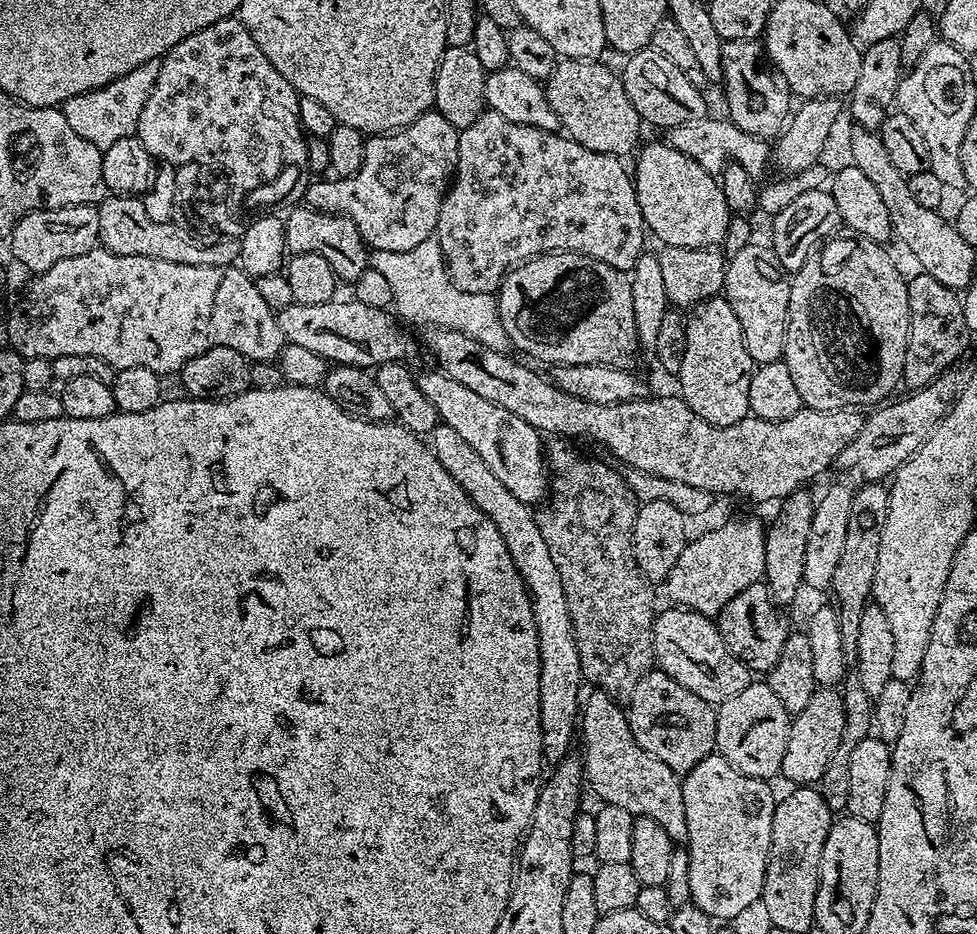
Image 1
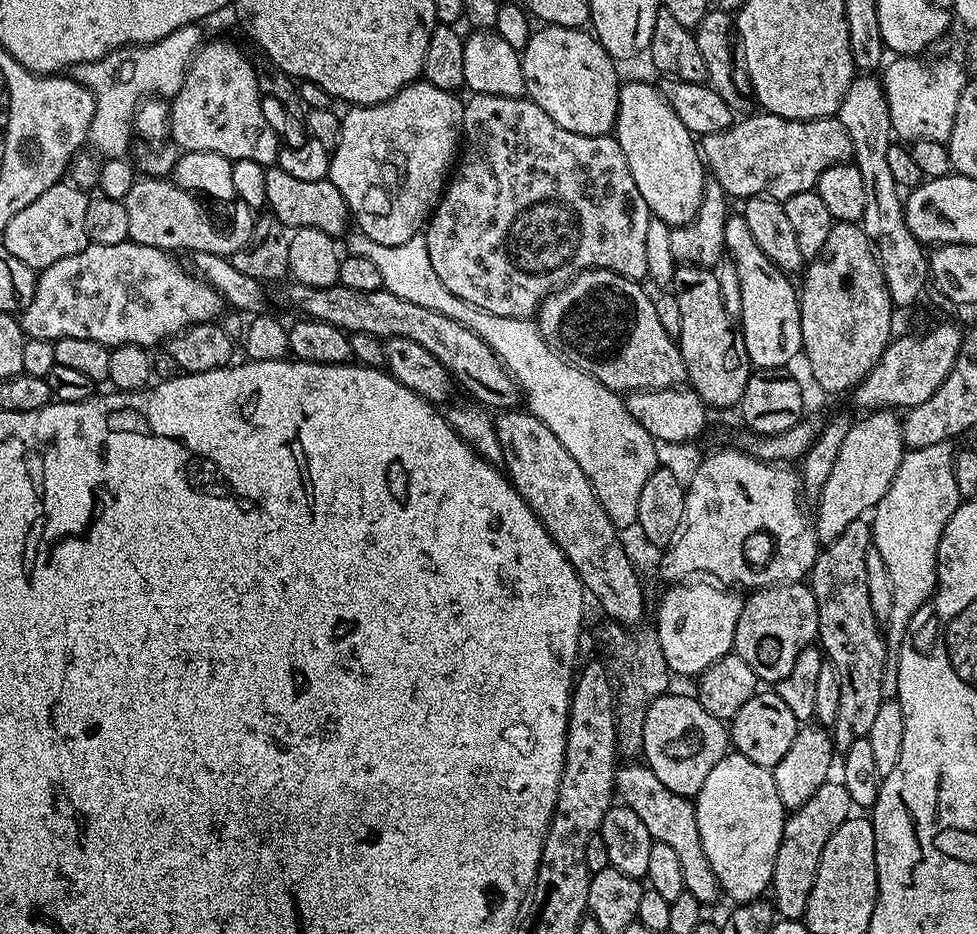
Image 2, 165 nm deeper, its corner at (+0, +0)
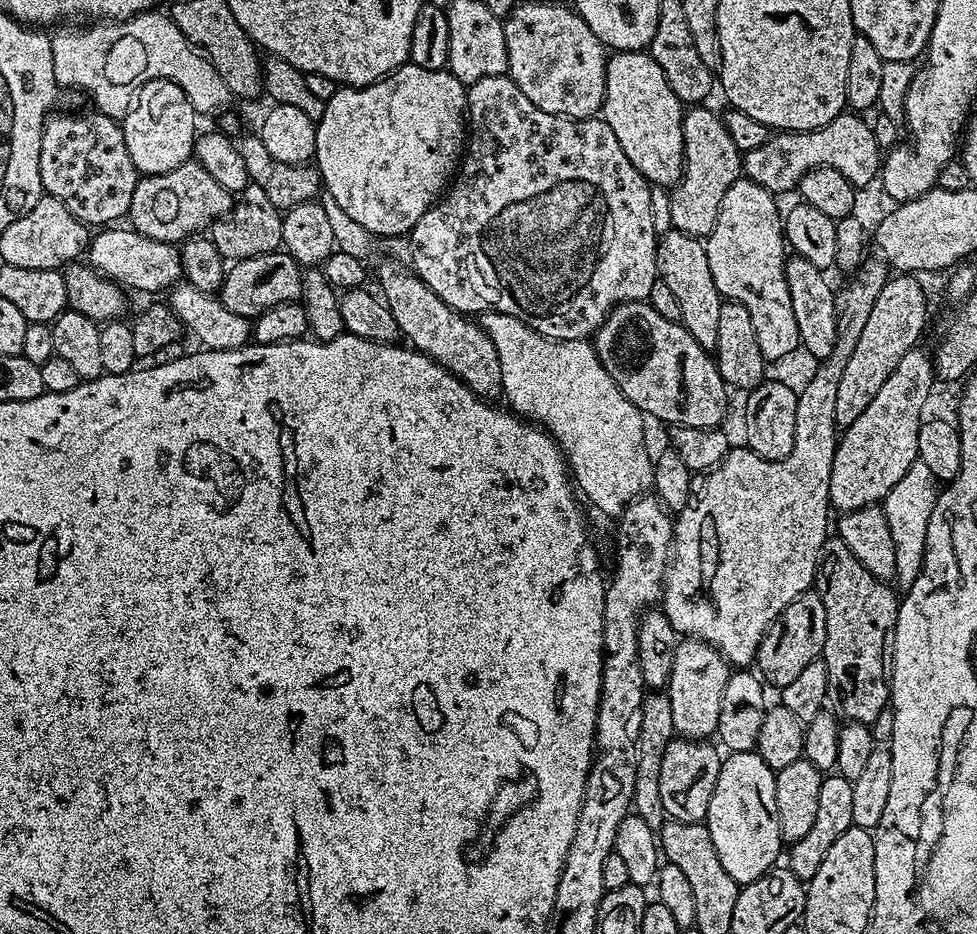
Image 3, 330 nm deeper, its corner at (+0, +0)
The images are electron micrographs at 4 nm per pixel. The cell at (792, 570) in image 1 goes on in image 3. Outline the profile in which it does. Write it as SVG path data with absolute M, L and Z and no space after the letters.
M896 274L889 278L886 286L882 286L882 294L878 294L862 335L854 345L854 354L850 354L846 370L842 370L842 378L838 381L838 395L834 401L837 429L843 430L852 425L854 418L870 406L882 382L894 374L894 366L898 366L903 356L921 343L920 335L928 324L928 296L915 279L919 280L912 274Z

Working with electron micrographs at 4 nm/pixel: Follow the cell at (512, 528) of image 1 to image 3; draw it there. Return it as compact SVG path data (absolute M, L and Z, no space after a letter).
M392 258L385 261L374 276L380 279L379 291L390 314L394 314L394 322L398 322L401 337L417 352L424 352L450 374L457 376L475 396L489 402L499 401L504 395L502 362L498 362L498 350L494 350L490 334L486 334L475 319L463 312L455 312L450 305L442 302L442 298L438 298L438 294L434 294L434 290L430 290L430 286L426 286L411 267Z

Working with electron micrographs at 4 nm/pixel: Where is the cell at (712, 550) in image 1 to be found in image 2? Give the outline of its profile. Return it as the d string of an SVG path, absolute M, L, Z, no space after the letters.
M676 582L669 587L672 589L660 600L654 631L669 673L699 678L706 669L733 651L734 630L738 626L738 614L742 614L745 597L739 591L712 582L692 583L696 582Z

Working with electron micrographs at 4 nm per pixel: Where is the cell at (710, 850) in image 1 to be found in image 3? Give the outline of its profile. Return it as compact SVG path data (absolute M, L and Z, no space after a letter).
M733 752L721 763L718 782L714 786L714 798L710 798L710 810L708 811L707 826L710 830L710 838L714 838L714 850L716 857L722 861L722 867L726 874L734 878L738 885L746 885L762 878L771 871L776 860L781 859L782 837L778 826L778 805L774 802L774 782L776 773L757 752Z

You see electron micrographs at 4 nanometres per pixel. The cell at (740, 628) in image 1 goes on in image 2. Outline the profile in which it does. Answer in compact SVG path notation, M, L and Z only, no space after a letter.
M797 582L794 584L773 584L771 588L757 588L745 599L742 606L742 614L738 614L738 626L734 630L734 642L732 643L735 655L742 658L742 662L746 662L746 666L750 666L750 670L754 670L757 681L766 683L768 686L775 686L779 680L786 678L786 674L790 674L790 669L794 667L794 658L798 658L798 654L803 648L809 647L819 637L818 630L818 602L814 598L811 587L807 583Z

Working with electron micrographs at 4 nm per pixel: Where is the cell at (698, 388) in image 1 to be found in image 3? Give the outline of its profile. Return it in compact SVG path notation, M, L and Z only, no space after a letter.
M675 230L663 233L656 241L656 275L666 282L674 298L678 298L679 323L702 347L715 349L722 297L718 286L714 286L714 274L710 274L710 262L706 258L704 244L697 237Z

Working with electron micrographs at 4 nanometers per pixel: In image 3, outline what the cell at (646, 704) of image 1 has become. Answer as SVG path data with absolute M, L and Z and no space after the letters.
M673 738L666 746L662 770L658 770L658 794L662 794L665 817L691 824L707 821L710 798L714 798L714 786L722 763L722 756L716 753L717 745L708 743L712 742Z

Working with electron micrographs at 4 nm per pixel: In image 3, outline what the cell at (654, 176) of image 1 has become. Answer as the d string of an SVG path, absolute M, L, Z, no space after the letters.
M613 51L606 60L606 90L602 118L614 130L626 158L648 183L665 190L680 181L684 173L684 143L682 142L682 122L685 105L670 90L666 74L658 67L658 62L647 51Z

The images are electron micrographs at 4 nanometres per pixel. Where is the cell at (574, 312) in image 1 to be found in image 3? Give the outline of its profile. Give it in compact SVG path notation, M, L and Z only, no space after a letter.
M631 300L616 305L600 331L595 333L594 347L602 366L606 366L606 374L614 378L618 390L645 417L653 416L667 426L720 428L723 425L730 389L716 369L709 349L702 347L683 324L662 318L658 310L643 300Z

